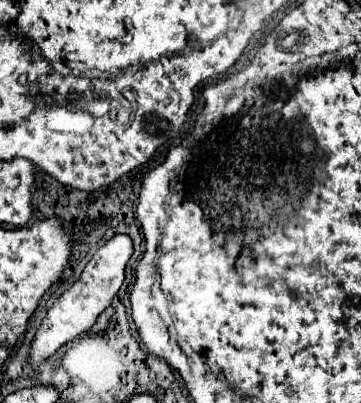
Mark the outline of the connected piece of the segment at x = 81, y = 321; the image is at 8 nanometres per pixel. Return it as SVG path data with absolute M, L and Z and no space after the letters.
M115 234L107 244L103 244L95 252L95 256L87 262L85 270L81 272L79 280L75 284L71 284L71 288L67 288L55 300L55 304L49 308L47 316L43 318L39 330L35 332L35 336L31 340L31 350L29 350L29 364L33 368L37 368L49 356L53 356L63 344L67 344L77 334L83 334L85 330L89 330L95 324L97 316L111 304L113 296L121 288L123 272L125 272L125 266L127 266L127 260L131 258L131 254L133 254L133 240L127 234Z

